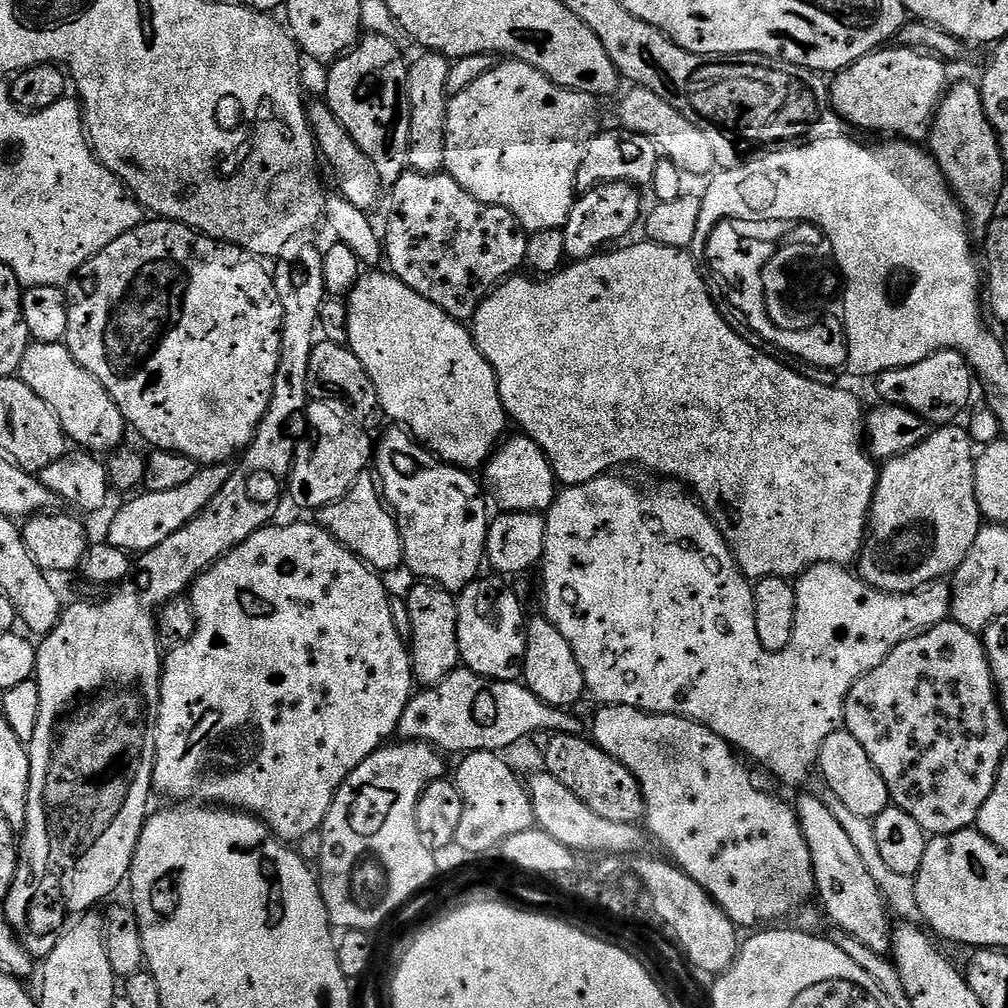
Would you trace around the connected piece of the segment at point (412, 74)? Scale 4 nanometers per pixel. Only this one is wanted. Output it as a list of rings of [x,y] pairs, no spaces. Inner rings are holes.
[[[441,52],[419,53],[421,56],[408,65],[408,101],[410,102],[410,138],[408,139],[408,167],[414,172],[438,172],[444,167],[446,118],[448,117],[449,57]]]

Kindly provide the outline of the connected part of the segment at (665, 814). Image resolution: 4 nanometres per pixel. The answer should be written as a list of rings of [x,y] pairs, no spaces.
[[[621,704],[599,710],[592,720],[591,739],[610,758],[622,762],[640,784],[647,835],[664,847],[663,855],[671,863],[716,899],[717,906],[736,925],[744,929],[763,920],[776,920],[803,900],[813,899],[816,879],[810,848],[806,846],[795,807],[783,804],[772,792],[760,792],[752,781],[751,770],[744,765],[745,757],[733,745],[714,734],[714,730],[685,716],[663,716]]]

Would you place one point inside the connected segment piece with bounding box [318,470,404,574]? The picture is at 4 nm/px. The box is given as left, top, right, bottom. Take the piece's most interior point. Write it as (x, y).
(361, 520)

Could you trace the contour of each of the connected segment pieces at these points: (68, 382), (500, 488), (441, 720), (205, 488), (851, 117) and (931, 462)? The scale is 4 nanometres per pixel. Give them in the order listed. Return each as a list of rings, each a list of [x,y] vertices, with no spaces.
[[[29,343],[26,354],[22,354],[18,378],[30,386],[30,390],[34,390],[34,394],[38,394],[38,398],[50,406],[50,410],[54,410],[65,437],[71,443],[73,440],[77,449],[105,454],[104,452],[111,453],[123,445],[120,443],[124,440],[126,421],[122,410],[118,410],[114,398],[110,398],[106,386],[102,386],[102,382],[98,382],[90,370],[76,362],[67,344]]]
[[[523,434],[515,435],[512,437],[509,435],[497,447],[483,469],[482,476],[485,476],[483,479],[486,481],[487,491],[491,495],[492,492],[496,495],[497,502],[501,504],[499,507],[503,511],[547,513],[549,506],[556,500],[558,491],[556,475],[552,473],[546,454],[530,437]]]
[[[462,666],[448,675],[441,684],[415,693],[403,711],[398,730],[403,739],[419,740],[446,754],[503,753],[504,748],[514,747],[520,739],[523,741],[536,731],[579,733],[580,720],[570,713],[540,700],[523,683],[515,680],[491,680]]]
[[[209,464],[201,467],[183,486],[178,486],[175,490],[158,490],[150,492],[141,491],[141,496],[136,496],[133,500],[128,500],[112,516],[112,521],[108,524],[108,536],[106,542],[110,546],[118,546],[118,550],[129,554],[143,554],[154,550],[154,546],[162,546],[170,534],[178,534],[195,516],[201,516],[214,502],[214,498],[230,482],[233,465]]]
[[[885,46],[877,51],[871,52],[869,56],[864,56],[858,62],[854,62],[849,68],[843,68],[842,71],[835,73],[830,80],[830,95],[832,98],[832,109],[837,112],[842,119],[844,119],[845,125],[851,126],[852,124],[856,128],[865,128],[868,132],[892,132],[888,134],[895,134],[899,139],[909,142],[924,142],[929,139],[930,129],[932,127],[932,118],[936,113],[937,108],[943,99],[943,94],[946,87],[949,85],[948,72],[945,61],[941,57],[935,54],[925,54],[923,51],[915,48],[909,48],[907,46]]]
[[[964,426],[937,427],[935,430],[929,431],[928,437],[918,446],[914,446],[914,450],[910,450],[906,454],[896,456],[892,460],[887,461],[879,469],[874,498],[872,499],[872,508],[868,511],[868,530],[864,546],[860,549],[858,557],[858,565],[860,564],[858,575],[860,579],[865,580],[871,588],[877,588],[883,592],[913,592],[915,588],[921,588],[935,580],[944,580],[951,577],[955,573],[956,568],[962,566],[966,554],[970,554],[970,546],[974,546],[974,538],[978,538],[982,527],[980,507],[976,501],[976,491],[974,490],[975,469],[976,461],[974,459],[972,437],[968,435],[967,427]]]

